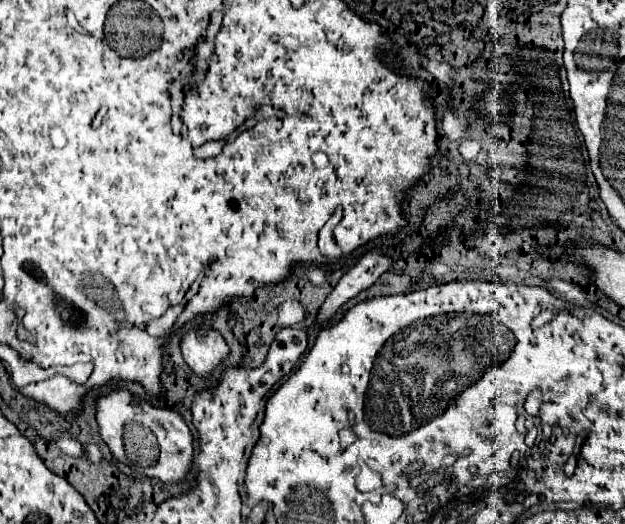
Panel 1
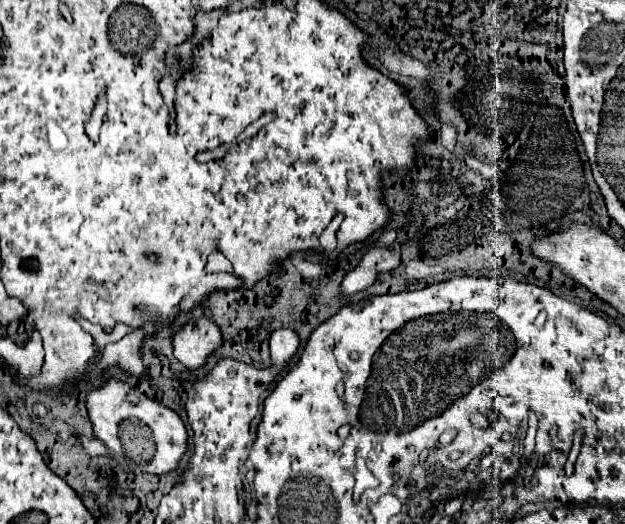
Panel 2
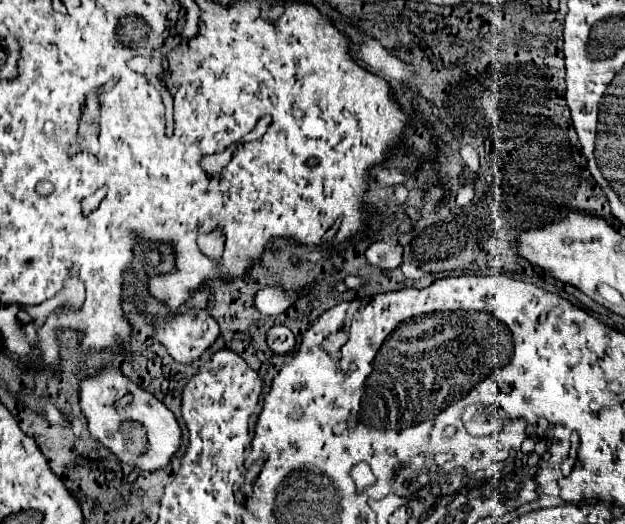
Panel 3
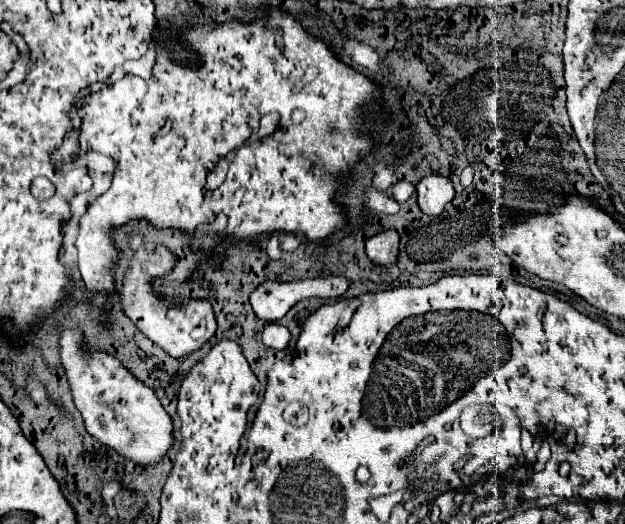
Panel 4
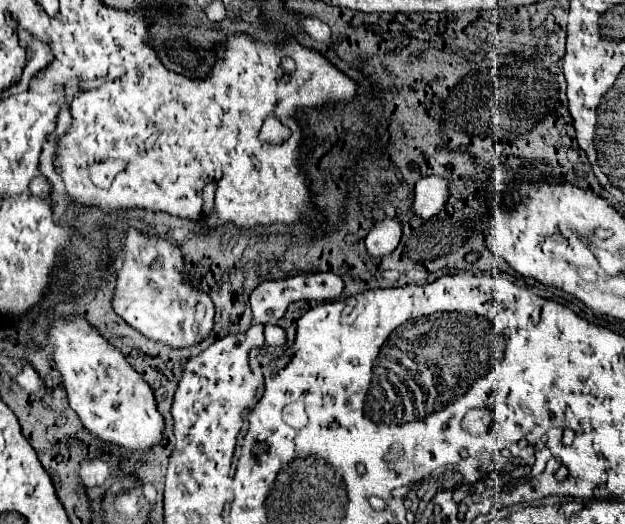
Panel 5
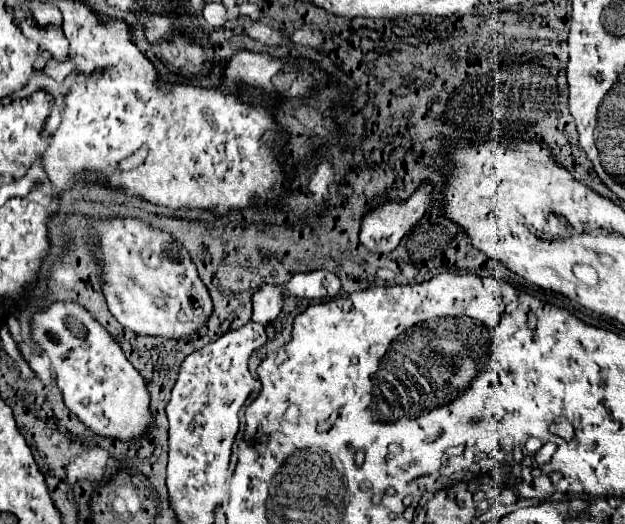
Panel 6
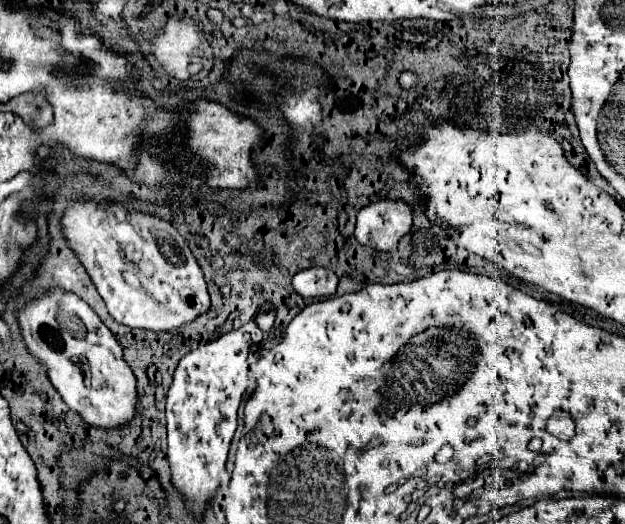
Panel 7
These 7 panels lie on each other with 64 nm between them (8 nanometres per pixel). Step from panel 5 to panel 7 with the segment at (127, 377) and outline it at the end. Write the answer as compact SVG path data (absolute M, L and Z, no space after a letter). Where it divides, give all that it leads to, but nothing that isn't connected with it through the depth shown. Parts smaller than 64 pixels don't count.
M50 288L16 312L28 352L46 368L48 380L88 424L118 428L136 412L136 378L122 358L122 348L98 314L76 294Z

